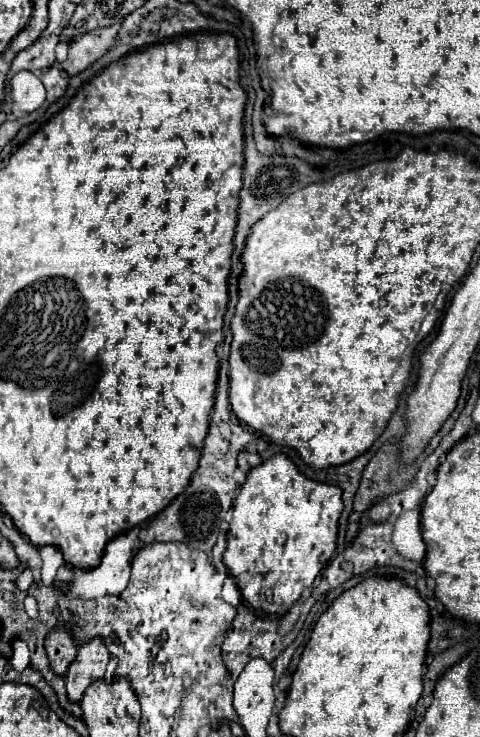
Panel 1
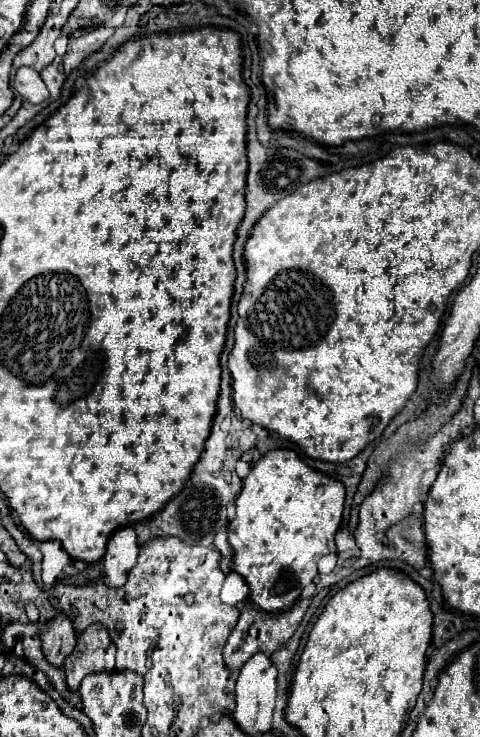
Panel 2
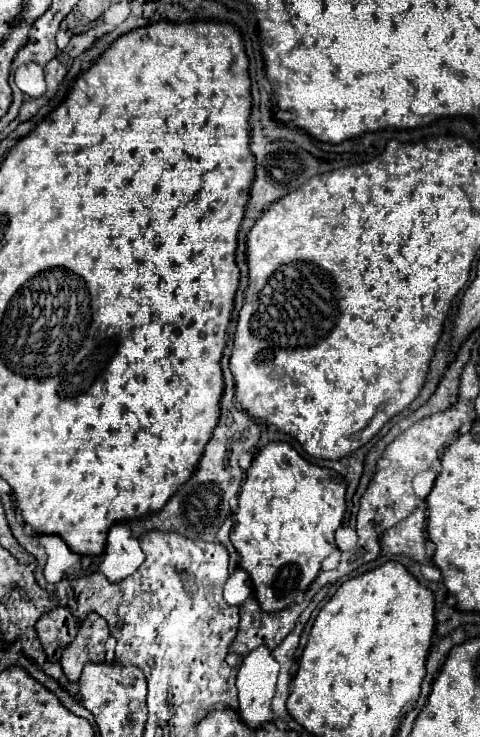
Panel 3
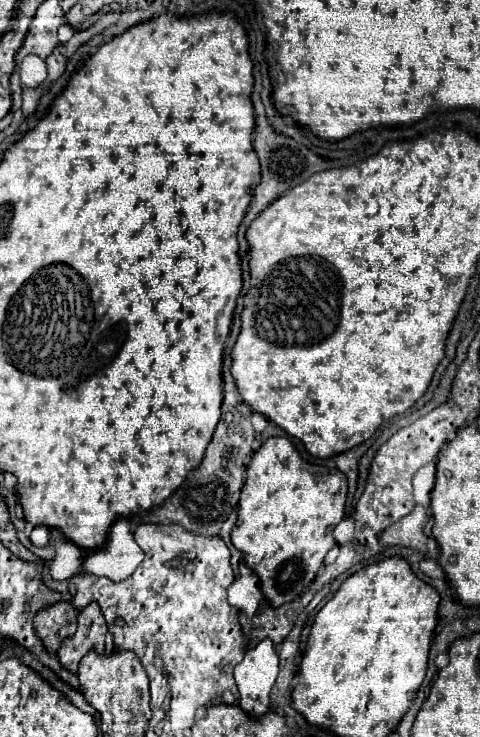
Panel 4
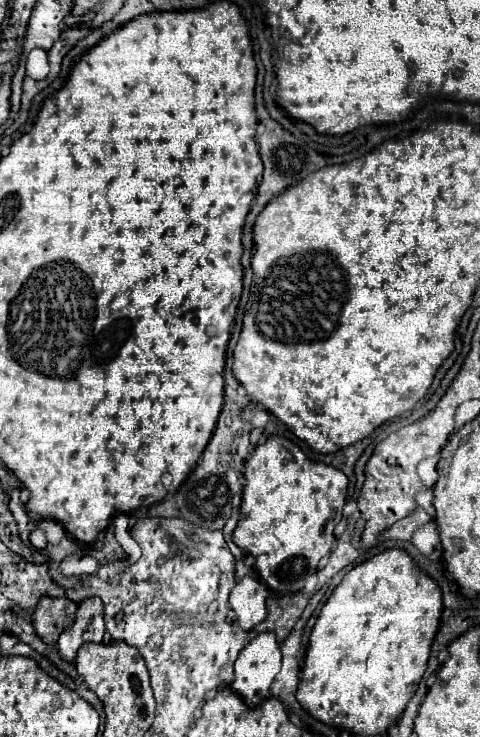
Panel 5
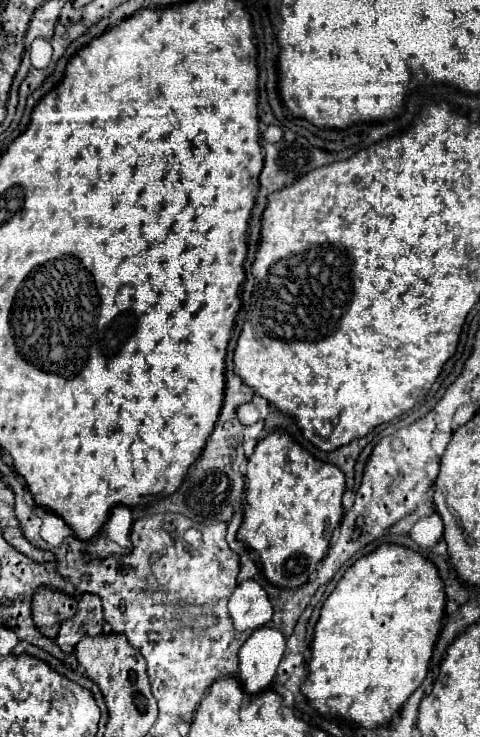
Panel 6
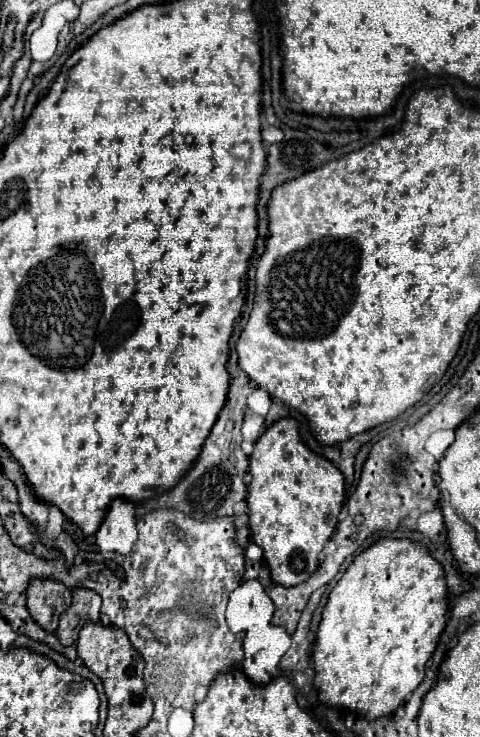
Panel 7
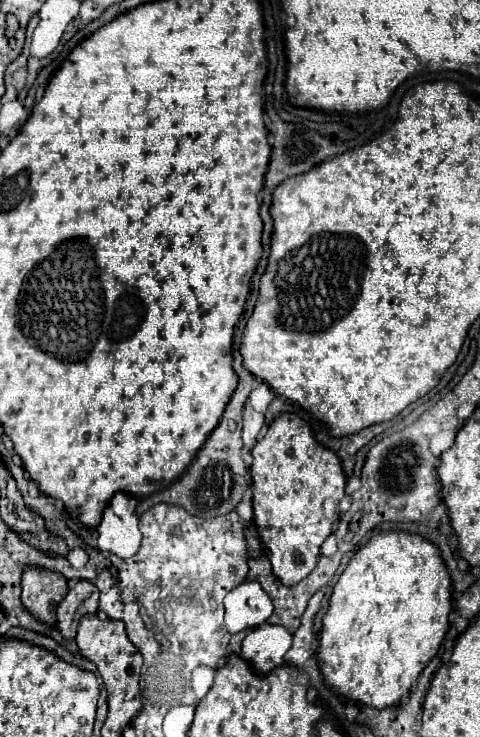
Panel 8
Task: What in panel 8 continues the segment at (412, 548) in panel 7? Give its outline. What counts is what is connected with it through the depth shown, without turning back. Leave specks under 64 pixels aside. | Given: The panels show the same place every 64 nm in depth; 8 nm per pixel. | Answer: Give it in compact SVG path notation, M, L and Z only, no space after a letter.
M386 530L386 532L378 532L376 536L372 536L354 556L352 560L348 562L348 566L344 568L340 580L336 582L334 586L334 592L332 592L332 598L330 598L330 608L324 616L324 624L322 624L322 630L320 630L320 648L318 648L318 658L322 662L322 674L326 678L326 684L330 688L336 688L338 694L346 696L346 698L352 698L356 700L358 704L366 704L366 706L374 706L374 708L388 708L396 702L400 702L402 694L408 692L420 672L428 666L428 662L434 658L434 654L438 652L446 632L448 632L448 616L452 612L452 580L450 580L450 574L448 574L448 568L442 560L442 554L440 554L440 548L428 540L424 540L420 534L410 534L406 530Z

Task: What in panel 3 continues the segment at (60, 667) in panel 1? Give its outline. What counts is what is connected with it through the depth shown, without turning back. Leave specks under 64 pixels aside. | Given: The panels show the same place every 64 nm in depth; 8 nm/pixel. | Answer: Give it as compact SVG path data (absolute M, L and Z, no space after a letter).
M54 608L52 612L46 612L36 622L38 638L44 646L44 652L50 660L60 660L64 646L76 638L78 620L72 616L70 608Z

